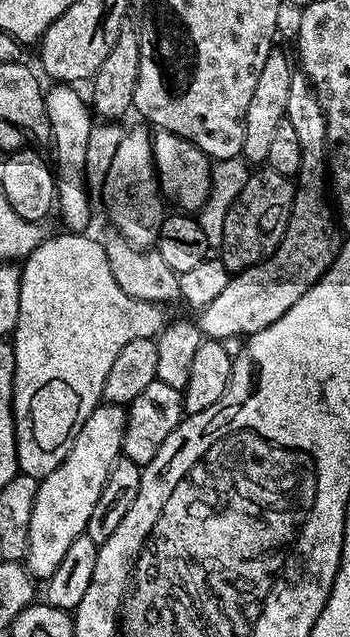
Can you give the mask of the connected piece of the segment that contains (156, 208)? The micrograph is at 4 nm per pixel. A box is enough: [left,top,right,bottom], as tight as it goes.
[101,127,165,250]

